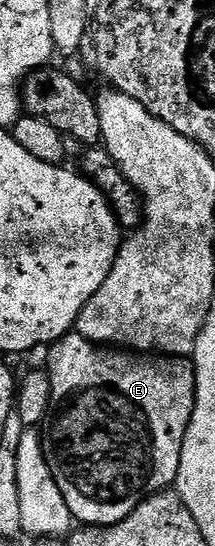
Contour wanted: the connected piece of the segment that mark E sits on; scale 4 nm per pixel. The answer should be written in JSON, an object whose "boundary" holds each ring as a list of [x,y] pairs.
{"boundary":[[[75,334],[55,341],[47,352],[50,419],[42,443],[50,474],[81,525],[122,522],[147,496],[171,489],[176,483],[182,442],[196,401],[196,373],[184,358],[113,350]]]}

